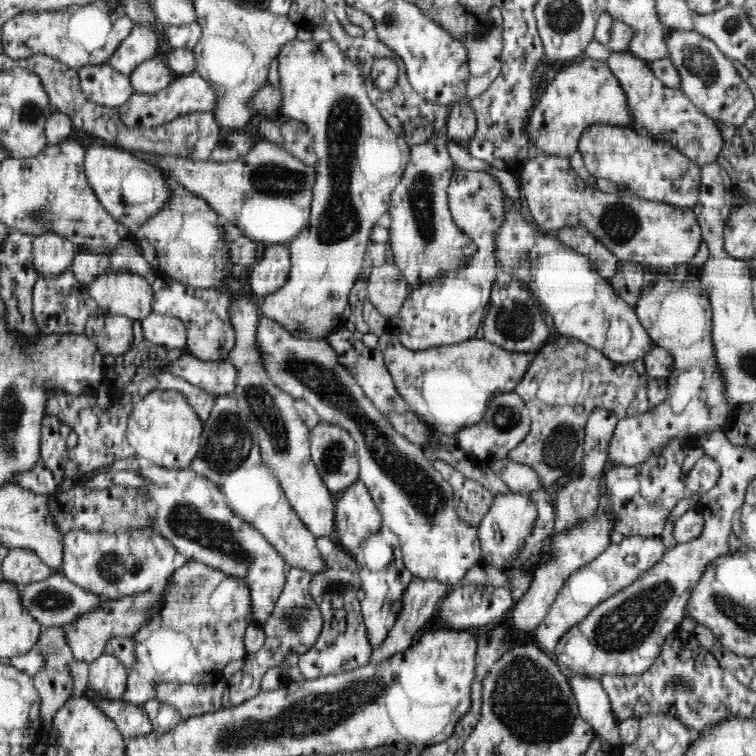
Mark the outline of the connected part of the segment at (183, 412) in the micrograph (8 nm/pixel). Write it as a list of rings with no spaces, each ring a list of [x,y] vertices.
[[[153,391],[128,411],[126,436],[141,463],[168,469],[191,467],[199,452],[202,431],[203,421],[178,391]]]

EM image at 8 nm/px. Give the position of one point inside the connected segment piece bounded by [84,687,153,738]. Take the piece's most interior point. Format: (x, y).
(131, 720)

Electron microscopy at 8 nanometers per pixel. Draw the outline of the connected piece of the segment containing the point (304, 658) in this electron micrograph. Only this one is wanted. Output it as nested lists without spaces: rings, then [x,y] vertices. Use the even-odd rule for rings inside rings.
[[[319,536],[316,540],[316,546],[320,549],[322,559],[326,561],[326,572],[314,574],[311,576],[311,582],[308,585],[308,593],[311,601],[321,612],[323,625],[321,633],[316,642],[302,655],[299,655],[299,668],[301,674],[306,680],[314,680],[328,675],[337,675],[353,668],[358,668],[370,663],[373,648],[370,646],[366,636],[365,622],[361,613],[360,590],[361,578],[358,565],[352,553],[336,544],[326,536]]]

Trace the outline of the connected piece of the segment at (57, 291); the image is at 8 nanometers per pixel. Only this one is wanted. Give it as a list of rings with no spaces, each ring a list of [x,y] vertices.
[[[66,270],[57,277],[39,277],[32,292],[32,313],[35,314],[41,334],[84,335],[94,339],[104,329],[105,318],[110,312],[100,310],[76,280],[72,270]]]

